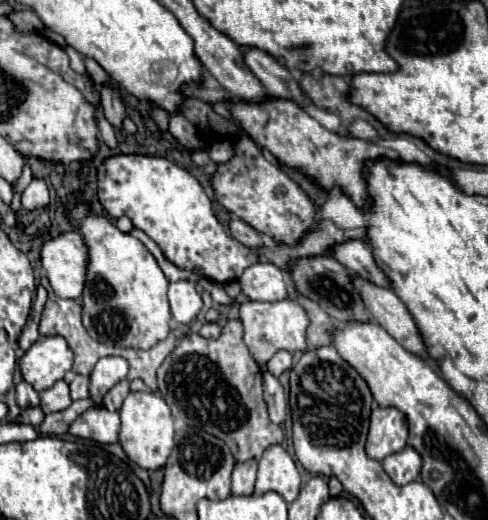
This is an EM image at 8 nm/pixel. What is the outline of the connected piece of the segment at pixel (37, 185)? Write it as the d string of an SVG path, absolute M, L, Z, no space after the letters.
M33 178L33 182L25 188L21 196L25 210L43 210L49 206L49 200L51 200L49 186L45 180L39 180L39 178Z

